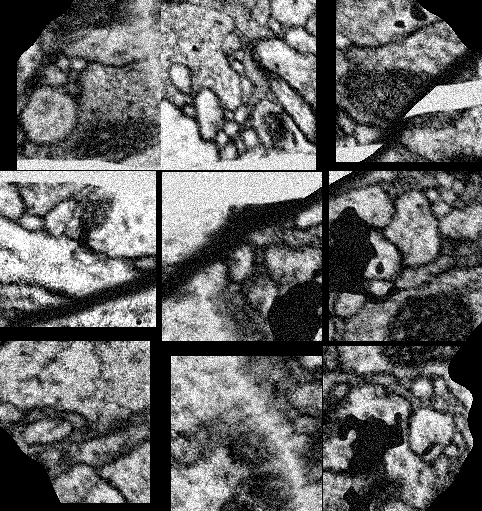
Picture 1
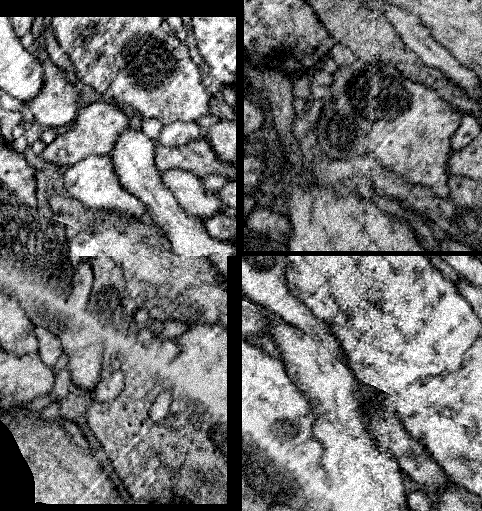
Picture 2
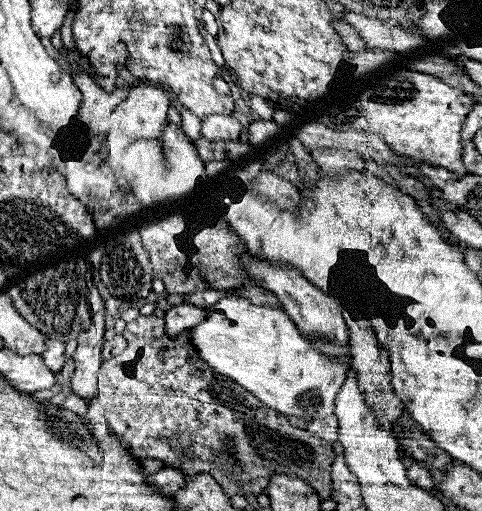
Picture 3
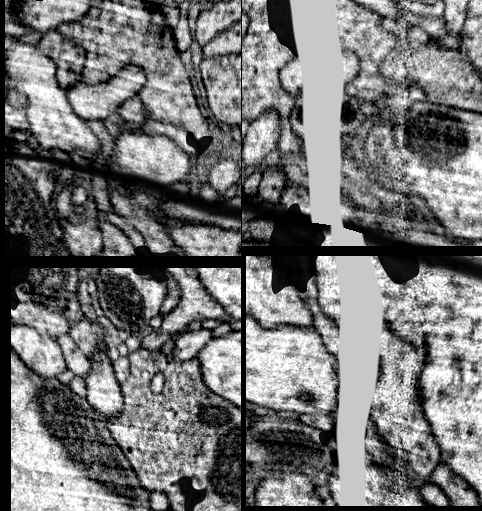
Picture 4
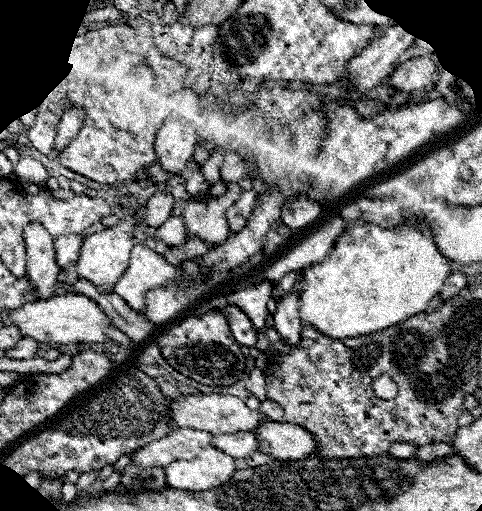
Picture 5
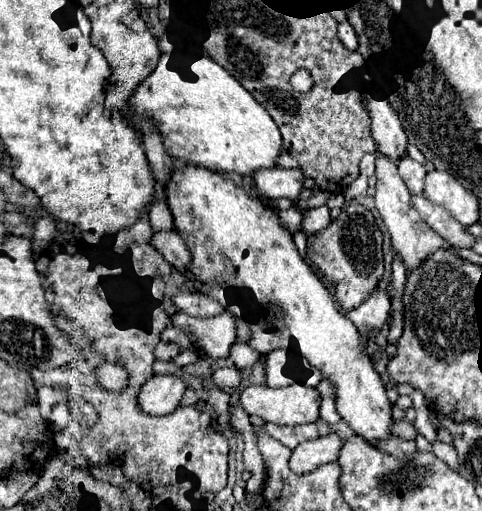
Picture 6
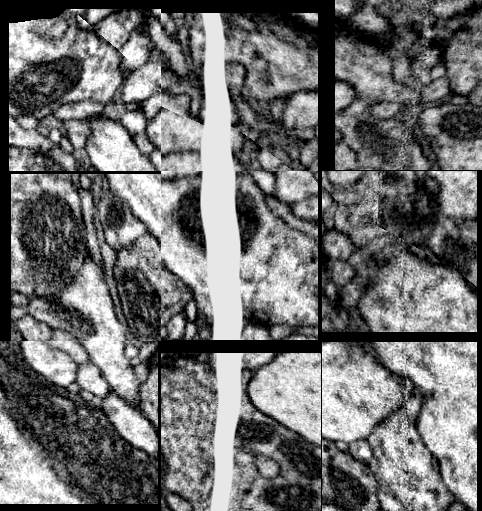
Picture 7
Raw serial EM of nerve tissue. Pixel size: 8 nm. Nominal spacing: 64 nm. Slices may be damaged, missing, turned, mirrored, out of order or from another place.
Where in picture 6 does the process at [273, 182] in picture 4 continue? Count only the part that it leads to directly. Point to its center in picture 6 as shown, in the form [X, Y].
[164, 350]

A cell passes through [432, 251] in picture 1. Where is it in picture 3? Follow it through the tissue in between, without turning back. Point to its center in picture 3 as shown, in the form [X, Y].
[148, 110]

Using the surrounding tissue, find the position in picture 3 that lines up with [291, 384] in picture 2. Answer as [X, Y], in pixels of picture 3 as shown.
[309, 350]

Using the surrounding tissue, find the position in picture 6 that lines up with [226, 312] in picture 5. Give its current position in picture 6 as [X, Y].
[311, 245]

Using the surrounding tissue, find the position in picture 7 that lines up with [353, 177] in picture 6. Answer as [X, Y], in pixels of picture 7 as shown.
[149, 362]

